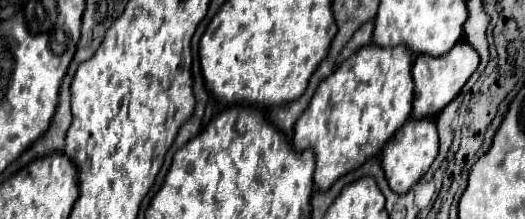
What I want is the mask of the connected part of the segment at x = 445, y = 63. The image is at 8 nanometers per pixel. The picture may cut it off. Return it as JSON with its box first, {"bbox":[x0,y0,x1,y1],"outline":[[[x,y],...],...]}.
{"bbox":[412,42,478,118],"outline":[[[458,42],[448,54],[430,58],[430,56],[418,56],[412,68],[412,78],[414,78],[414,106],[412,106],[412,116],[414,118],[434,118],[440,114],[444,106],[448,106],[462,86],[468,82],[468,78],[476,72],[478,68],[478,52],[466,44]]]}

